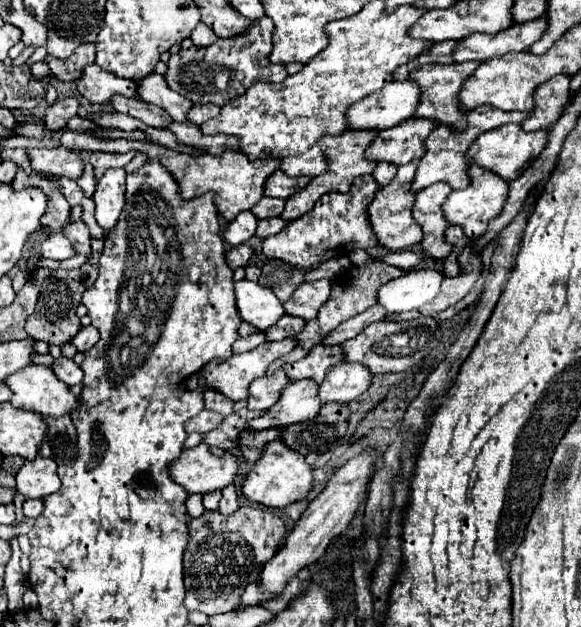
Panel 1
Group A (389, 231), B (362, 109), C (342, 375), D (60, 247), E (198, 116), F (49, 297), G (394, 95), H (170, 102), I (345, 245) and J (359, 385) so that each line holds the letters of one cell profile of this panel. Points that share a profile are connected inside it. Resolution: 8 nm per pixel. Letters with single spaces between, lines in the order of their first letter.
A
B G
C J
D
E
F
H
I

